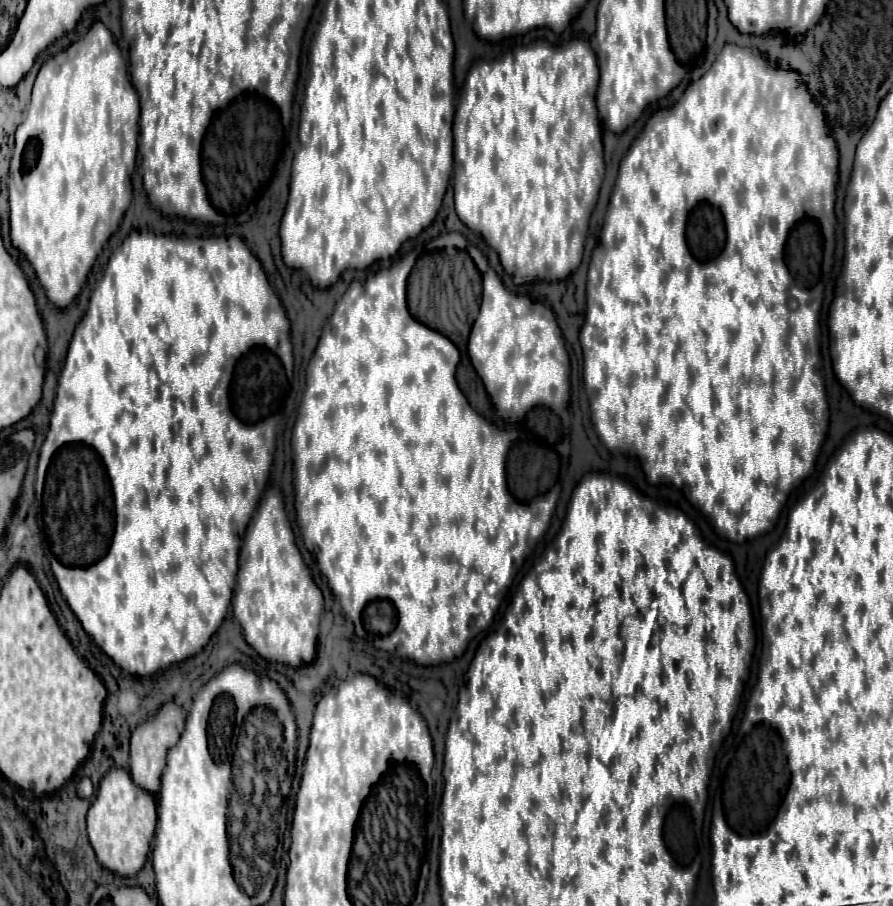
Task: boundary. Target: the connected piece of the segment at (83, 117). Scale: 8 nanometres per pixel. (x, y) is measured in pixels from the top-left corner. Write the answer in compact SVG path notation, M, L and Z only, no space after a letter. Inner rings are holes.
M96 21L82 39L40 67L26 117L16 129L16 149L8 181L10 237L28 257L42 287L48 291L48 299L56 307L68 307L76 299L98 253L130 205L132 171L138 153L138 121L140 99L128 77L128 61L104 23Z

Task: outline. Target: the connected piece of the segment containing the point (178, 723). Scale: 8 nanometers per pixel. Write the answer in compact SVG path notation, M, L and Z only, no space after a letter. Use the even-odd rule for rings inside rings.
M164 703L160 707L160 711L150 717L148 721L140 723L134 733L132 733L132 739L130 739L130 773L132 773L132 779L136 785L140 785L142 789L150 791L150 793L156 793L158 787L160 787L160 775L162 775L162 769L166 765L166 755L168 755L168 749L174 747L174 743L178 743L180 735L182 735L182 727L184 727L184 711L172 711L172 709L180 709L176 703Z

